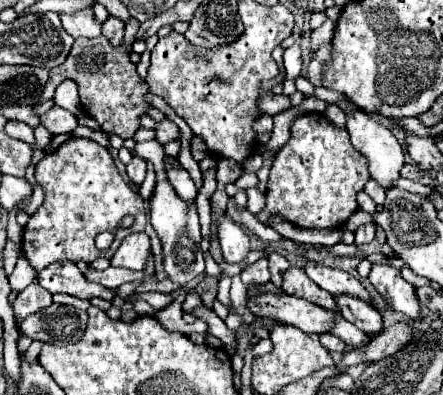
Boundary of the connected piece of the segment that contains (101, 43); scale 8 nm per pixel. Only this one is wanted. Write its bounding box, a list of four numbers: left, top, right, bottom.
[42,36,148,138]

